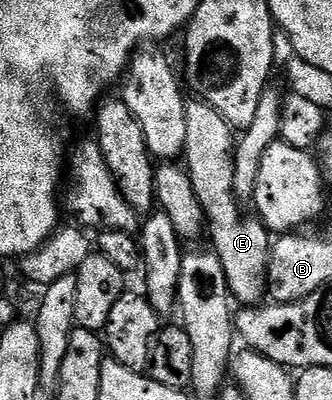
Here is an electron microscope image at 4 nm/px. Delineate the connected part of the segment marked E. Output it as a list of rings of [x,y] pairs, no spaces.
[[[199,100],[185,101],[186,148],[182,155],[183,165],[194,184],[194,196],[202,204],[206,219],[206,232],[211,238],[211,249],[215,250],[222,268],[226,272],[228,287],[233,299],[244,306],[256,308],[265,301],[268,288],[268,256],[272,253],[273,239],[270,231],[259,217],[244,218],[245,211],[236,201],[234,190],[234,160],[236,159],[237,135],[232,125],[210,104]]]

